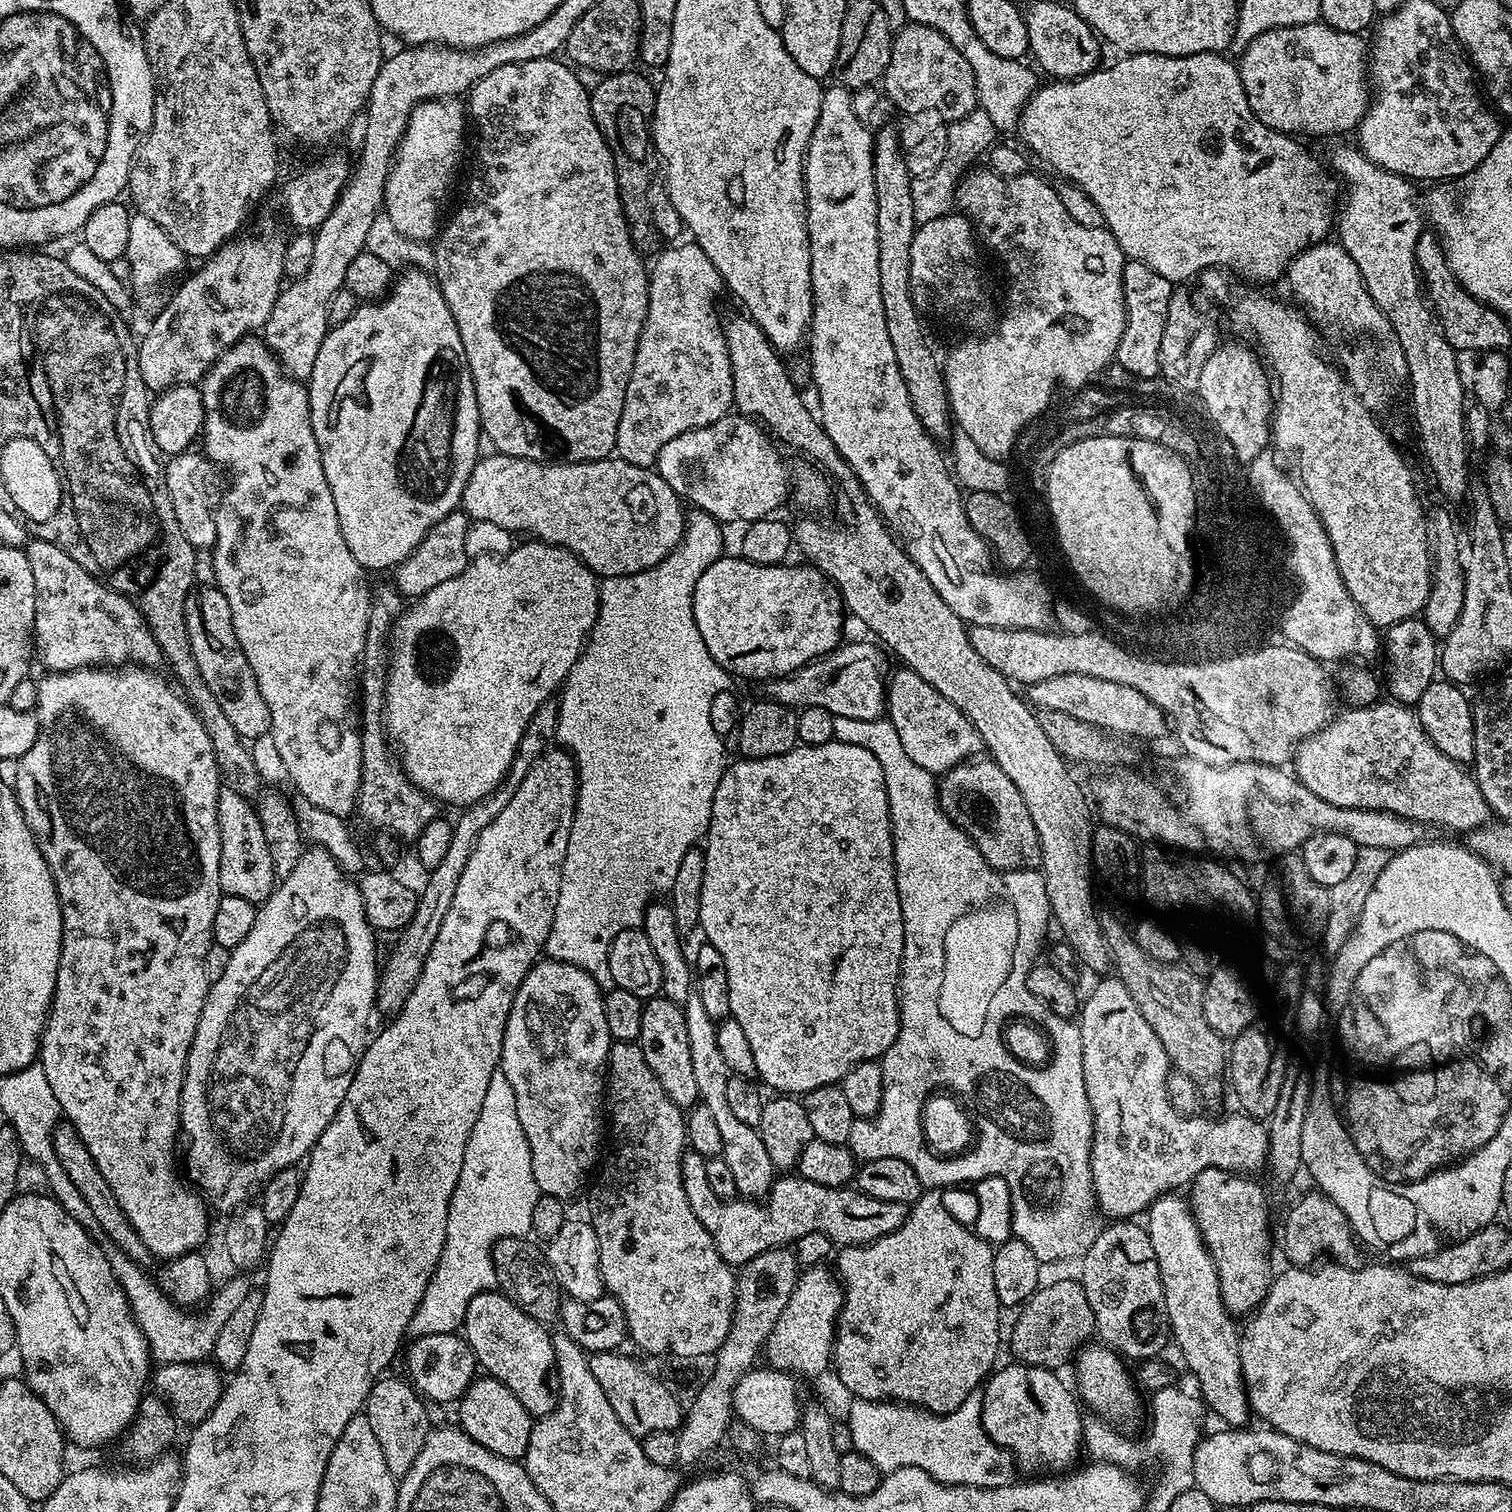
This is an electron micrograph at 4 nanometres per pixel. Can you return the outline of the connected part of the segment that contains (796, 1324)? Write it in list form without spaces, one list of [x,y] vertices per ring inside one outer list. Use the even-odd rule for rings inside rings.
[[[831,1267],[803,1269],[794,1286],[794,1294],[790,1294],[790,1302],[786,1302],[786,1310],[782,1310],[764,1345],[763,1355],[768,1356],[767,1363],[780,1372],[800,1378],[820,1376],[827,1368],[829,1371],[832,1346],[836,1343],[836,1321],[840,1319],[843,1305],[844,1289]]]

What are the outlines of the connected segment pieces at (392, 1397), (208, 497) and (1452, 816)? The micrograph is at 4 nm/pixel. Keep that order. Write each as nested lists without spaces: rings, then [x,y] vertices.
[[[385,1375],[372,1385],[366,1398],[362,1415],[370,1418],[370,1426],[378,1437],[378,1446],[382,1446],[382,1454],[386,1457],[386,1467],[390,1474],[397,1478],[404,1476],[414,1466],[414,1458],[418,1458],[418,1450],[426,1442],[430,1431],[428,1412],[425,1401],[407,1379]]]
[[[196,450],[180,452],[171,457],[167,463],[163,465],[166,490],[170,494],[170,502],[174,506],[174,518],[178,518],[178,526],[182,526],[182,534],[186,534],[186,542],[190,542],[192,547],[197,550],[211,549],[216,543],[216,507],[220,505],[226,491],[226,480],[221,469],[213,464],[207,456]]]
[[[1375,702],[1353,707],[1344,717],[1333,719],[1323,732],[1315,732],[1296,750],[1294,775],[1318,798],[1343,808],[1382,810],[1410,818],[1419,824],[1441,824],[1444,828],[1471,830],[1489,823],[1490,811],[1486,798],[1479,790],[1476,777],[1465,765],[1454,762],[1426,734],[1422,722],[1407,704]]]

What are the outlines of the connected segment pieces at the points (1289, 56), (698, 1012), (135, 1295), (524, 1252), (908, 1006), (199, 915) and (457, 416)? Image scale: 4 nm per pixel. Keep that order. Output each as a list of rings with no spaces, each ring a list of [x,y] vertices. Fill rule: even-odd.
[[[1317,22],[1315,24],[1303,24],[1302,26],[1290,26],[1289,28],[1275,28],[1254,38],[1250,43],[1243,45],[1238,67],[1242,86],[1246,90],[1246,98],[1250,102],[1250,110],[1265,124],[1275,132],[1287,132],[1289,134],[1300,134],[1296,132],[1305,132],[1308,136],[1332,136],[1335,132],[1351,133],[1359,124],[1360,119],[1364,117],[1364,111],[1370,103],[1370,68],[1366,63],[1366,40],[1363,35],[1354,32],[1339,32],[1334,30],[1329,24]]]
[[[689,994],[682,1001],[682,1007],[686,1018],[686,1035],[690,1038],[690,1059],[693,1064],[694,1079],[698,1085],[699,1103],[704,1104],[706,1110],[710,1110],[718,1126],[720,1137],[722,1137],[724,1161],[726,1166],[730,1166],[737,1193],[749,1200],[759,1201],[767,1197],[768,1191],[777,1179],[778,1169],[770,1158],[770,1153],[767,1152],[759,1131],[746,1126],[746,1122],[740,1121],[739,1118],[734,1118],[730,1110],[726,1099],[726,1082],[730,1073],[718,1047],[717,1021],[712,1020],[710,1014],[706,1014],[701,999],[694,994]]]
[[[108,1246],[104,1248],[106,1258],[130,1302],[132,1317],[138,1322],[142,1334],[148,1343],[148,1350],[151,1359],[157,1365],[161,1364],[199,1364],[207,1361],[214,1350],[214,1342],[218,1339],[218,1330],[222,1330],[222,1325],[230,1319],[230,1314],[238,1310],[238,1306],[245,1300],[246,1294],[250,1291],[249,1277],[243,1280],[232,1280],[216,1300],[208,1297],[205,1312],[197,1311],[193,1314],[185,1310],[180,1305],[173,1303],[161,1291],[159,1283],[152,1280],[144,1272],[139,1272],[137,1261],[128,1257],[122,1250]]]
[[[507,1236],[499,1240],[492,1248],[492,1262],[496,1275],[496,1288],[518,1304],[530,1318],[539,1320],[548,1326],[559,1317],[562,1293],[560,1283],[548,1269],[548,1262],[543,1251],[535,1248],[535,1243],[527,1244],[527,1239],[518,1236]]]
[[[834,716],[834,737],[842,742],[850,742],[854,746],[862,746],[866,750],[870,750],[870,754],[874,754],[874,758],[878,758],[878,766],[882,766],[882,774],[886,778],[886,790],[890,802],[894,866],[896,867],[898,898],[902,902],[902,922],[904,923],[904,957],[900,967],[900,1029],[898,1030],[898,1038],[894,1038],[890,1050],[886,1050],[879,1061],[882,1070],[882,1106],[875,1116],[858,1118],[854,1122],[854,1126],[850,1130],[847,1147],[857,1161],[860,1162],[873,1160],[874,1158],[902,1158],[902,1162],[910,1162],[910,1166],[914,1166],[914,1174],[918,1174],[920,1181],[932,1190],[945,1190],[944,1188],[950,1187],[951,1184],[969,1183],[968,1185],[971,1185],[977,1180],[984,1180],[987,1176],[1006,1178],[1006,1182],[1011,1188],[1020,1188],[1020,1184],[1024,1184],[1024,1188],[1028,1188],[1028,1184],[1032,1184],[1032,1160],[1056,1160],[1056,1164],[1060,1164],[1060,1168],[1064,1168],[1062,1178],[1064,1179],[1064,1188],[1068,1188],[1070,1202],[1074,1202],[1077,1209],[1091,1209],[1094,1204],[1092,1190],[1092,1111],[1086,1094],[1086,1078],[1082,1072],[1082,1034],[1080,1033],[1080,1025],[1073,1022],[1069,1017],[1054,1014],[1040,997],[1030,994],[1030,990],[1026,990],[1026,978],[1037,963],[1038,957],[1036,955],[1039,954],[1040,947],[1044,944],[1044,935],[1048,932],[1048,924],[1050,925],[1052,914],[1052,908],[1046,898],[1046,882],[1044,881],[1043,871],[1027,867],[1019,868],[1016,872],[1006,872],[989,866],[986,858],[982,858],[978,846],[974,846],[972,839],[940,809],[937,777],[922,766],[918,766],[918,762],[914,762],[914,758],[910,758],[910,754],[906,754],[905,748],[902,747],[902,738],[898,738],[898,730],[894,730],[891,720],[887,718],[863,720],[862,718]],[[1010,1018],[1027,1018],[1031,1023],[1043,1029],[1050,1045],[1050,1059],[1047,1064],[1043,1066],[1024,1064],[1021,1060],[1016,1060],[1014,1054],[1010,1054],[1010,1050],[1004,1044],[1004,1029]],[[937,1090],[951,1090],[953,1093],[958,1094],[960,1104],[970,1113],[976,1135],[971,1147],[959,1155],[949,1155],[947,1158],[933,1152],[923,1134],[924,1103]]]
[[[97,666],[94,668],[76,668],[72,672],[53,672],[45,675],[45,680],[41,679],[39,681],[38,702],[36,703],[36,711],[34,713],[36,719],[40,721],[40,734],[34,742],[34,746],[30,746],[30,750],[26,750],[26,754],[19,757],[18,761],[20,764],[18,766],[18,776],[17,782],[14,785],[14,791],[16,793],[16,801],[20,803],[24,821],[28,823],[28,828],[32,831],[32,839],[40,847],[42,858],[48,864],[48,869],[52,872],[52,880],[56,884],[56,897],[60,899],[60,913],[64,919],[64,937],[60,943],[58,974],[56,975],[56,985],[54,986],[54,994],[52,995],[52,1007],[48,1010],[48,1020],[44,1024],[44,1034],[40,1037],[38,1063],[44,1068],[46,1078],[50,1082],[50,1090],[54,1090],[54,1098],[58,1098],[58,1106],[60,1107],[63,1119],[67,1123],[73,1124],[78,1130],[82,1142],[86,1142],[86,1146],[90,1150],[90,1154],[94,1158],[94,1162],[98,1166],[102,1178],[106,1178],[106,1182],[110,1184],[110,1190],[114,1190],[114,1194],[118,1198],[118,1206],[122,1206],[126,1218],[130,1218],[130,1226],[134,1226],[134,1230],[138,1230],[138,1238],[142,1238],[142,1242],[153,1257],[161,1256],[164,1262],[171,1262],[178,1256],[187,1256],[189,1252],[197,1251],[205,1243],[205,1240],[208,1239],[210,1233],[210,1227],[208,1227],[209,1205],[206,1203],[205,1197],[195,1187],[185,1183],[182,1176],[182,1181],[180,1181],[180,1176],[176,1173],[176,1164],[178,1168],[182,1082],[186,1074],[188,1051],[194,1042],[194,1034],[198,1030],[198,1022],[202,1018],[202,1006],[208,997],[210,982],[206,978],[204,959],[206,958],[206,950],[213,943],[212,927],[214,926],[214,913],[218,910],[218,902],[222,895],[220,891],[220,835],[218,834],[218,798],[220,797],[222,787],[222,777],[220,775],[220,767],[216,761],[216,755],[212,753],[212,743],[208,737],[208,732],[204,729],[204,723],[200,721],[196,709],[192,707],[191,703],[175,687],[172,689],[162,677],[155,676],[156,674],[155,671],[143,666],[124,666],[119,670],[109,670],[107,667]]]
[[[404,270],[395,277],[390,291],[375,302],[364,302],[357,307],[346,322],[329,327],[322,346],[318,349],[318,358],[314,361],[313,372],[306,381],[308,389],[308,405],[310,406],[310,422],[314,430],[314,438],[318,442],[318,450],[322,458],[322,470],[326,474],[326,482],[330,486],[330,494],[334,494],[334,510],[338,510],[338,526],[342,530],[342,538],[346,538],[346,546],[350,546],[350,554],[358,558],[365,570],[372,568],[395,569],[396,565],[406,559],[422,542],[422,538],[446,514],[457,511],[461,507],[466,490],[466,482],[474,470],[476,461],[482,455],[482,429],[478,414],[478,398],[474,390],[474,378],[470,374],[470,366],[466,362],[466,354],[462,350],[462,338],[458,334],[458,326],[454,322],[454,314],[450,314],[450,306],[446,306],[446,298],[439,284],[429,273],[419,270]],[[412,436],[412,488],[400,477],[400,451],[408,444]]]

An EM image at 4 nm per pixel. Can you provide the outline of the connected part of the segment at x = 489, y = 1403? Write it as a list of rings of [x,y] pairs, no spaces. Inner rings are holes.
[[[487,1374],[481,1375],[472,1381],[472,1385],[460,1397],[459,1408],[458,1427],[470,1434],[470,1438],[474,1438],[478,1446],[486,1446],[486,1450],[507,1460],[523,1461],[534,1418],[528,1413],[526,1406],[522,1406],[522,1402],[518,1402],[518,1398],[514,1398],[514,1394],[510,1394],[506,1386],[502,1386],[502,1382]]]

